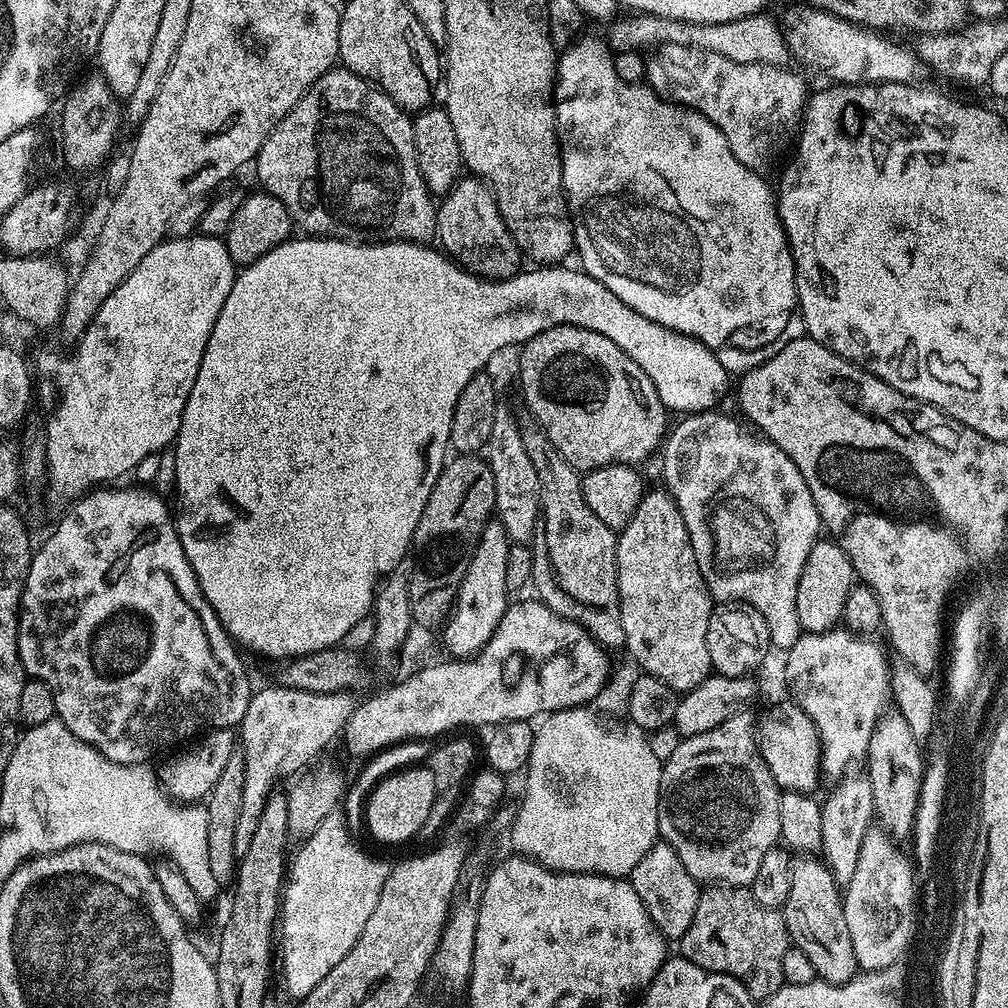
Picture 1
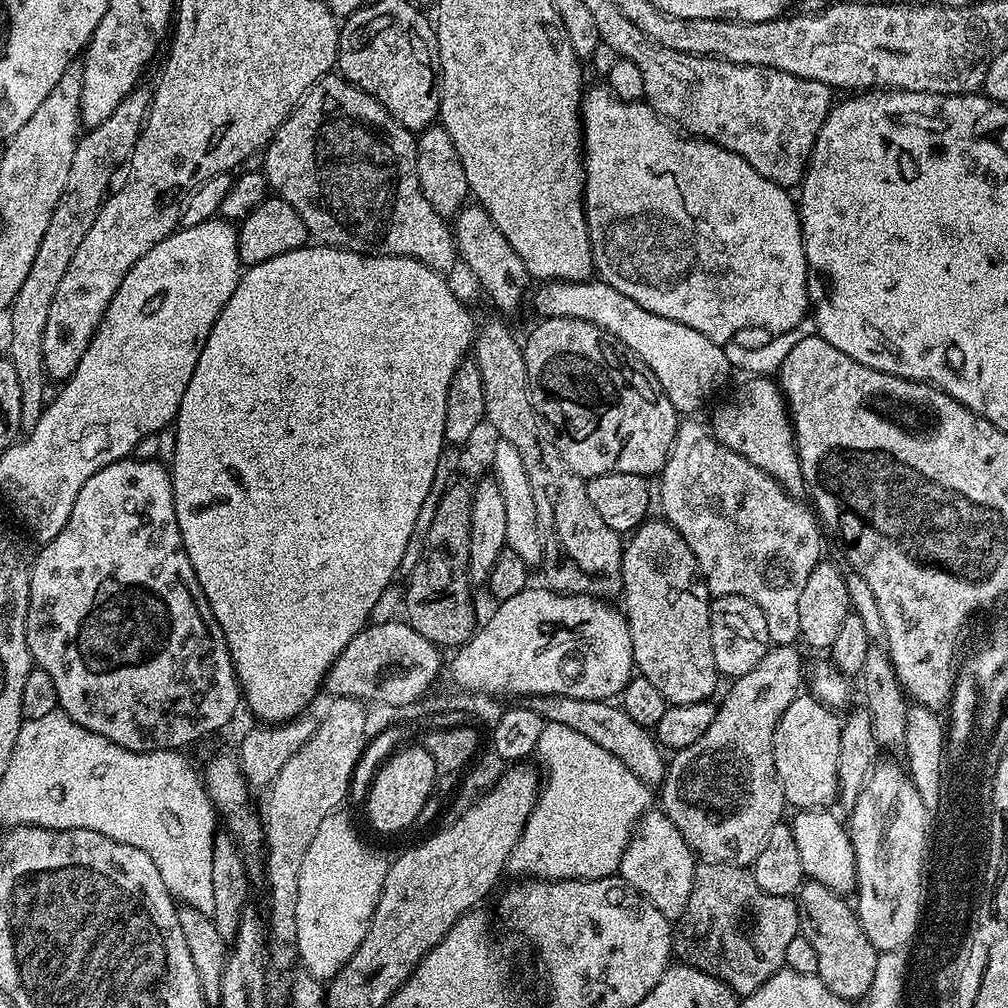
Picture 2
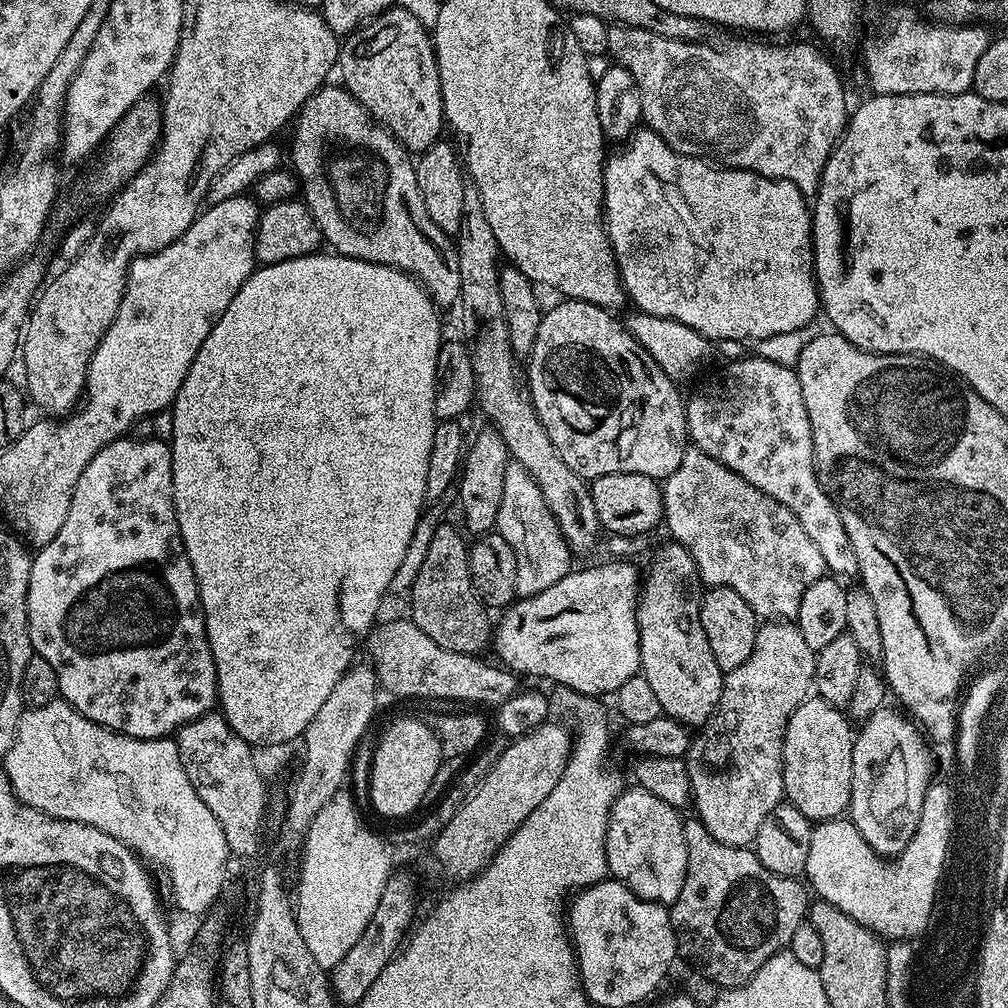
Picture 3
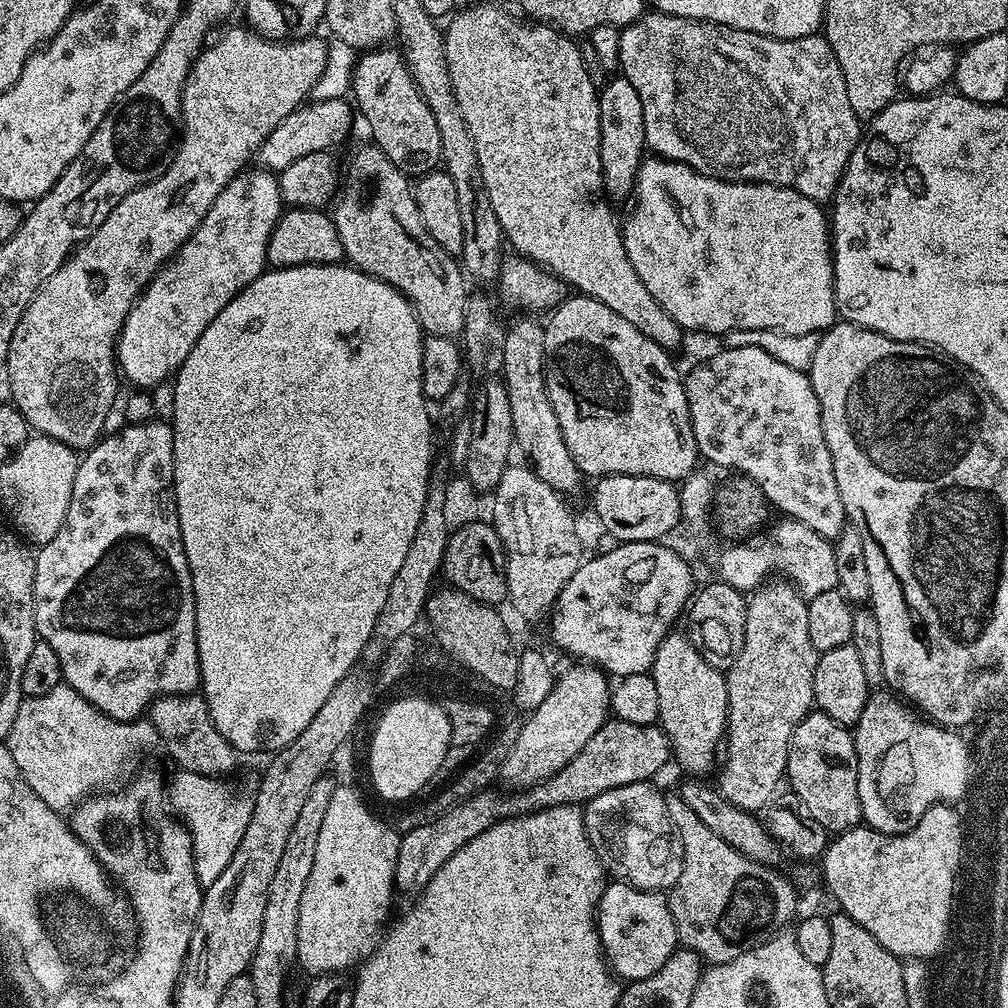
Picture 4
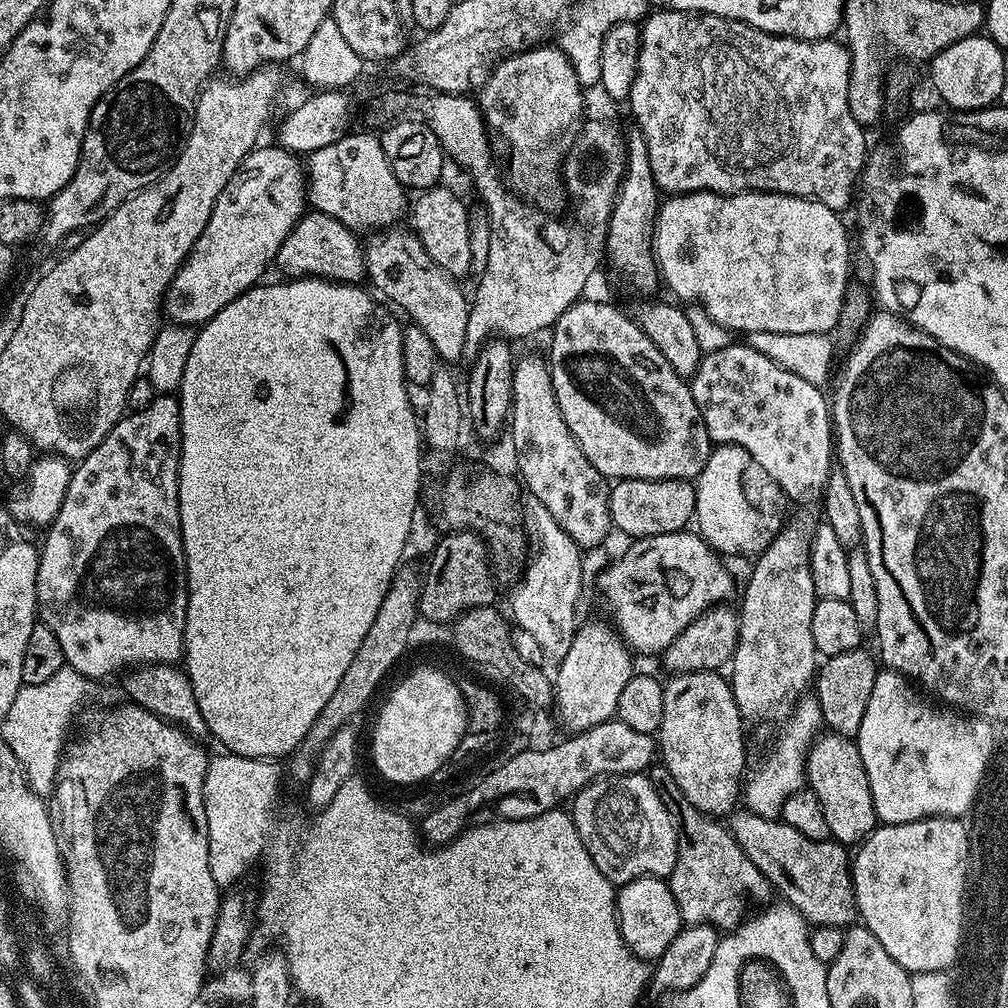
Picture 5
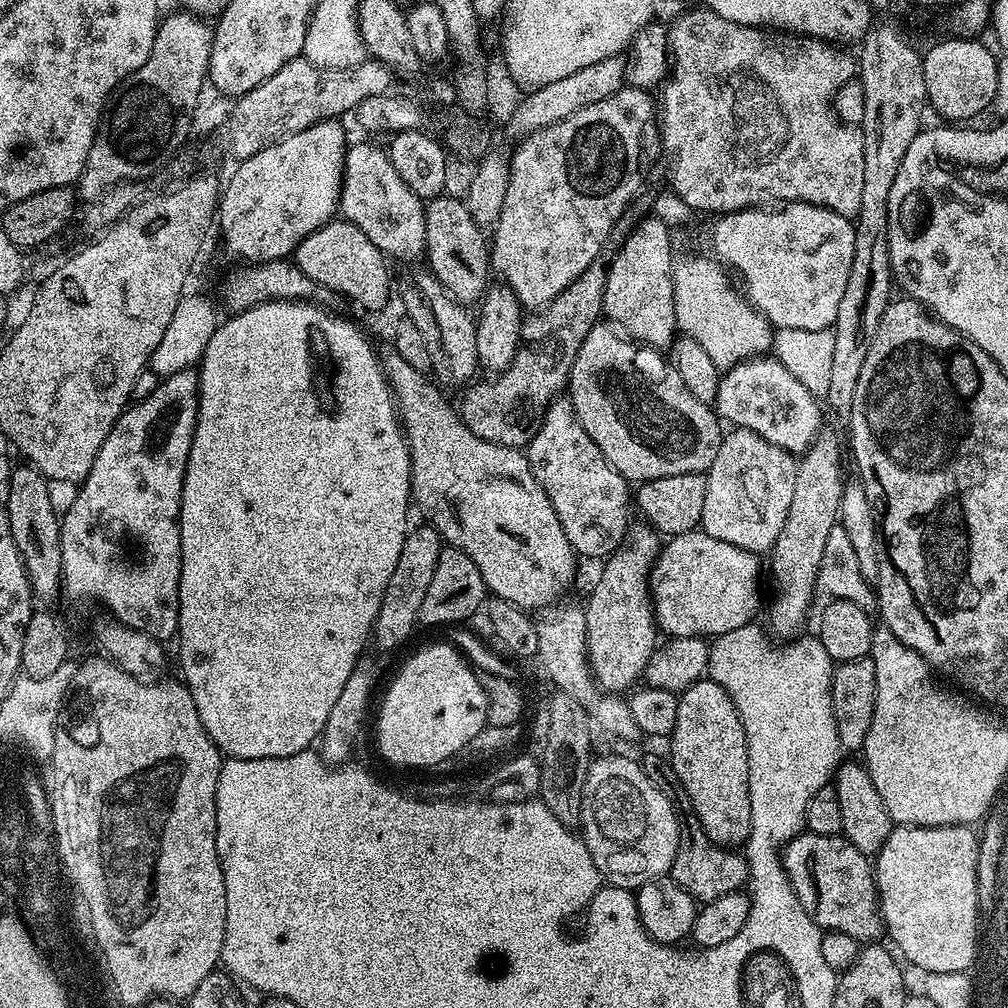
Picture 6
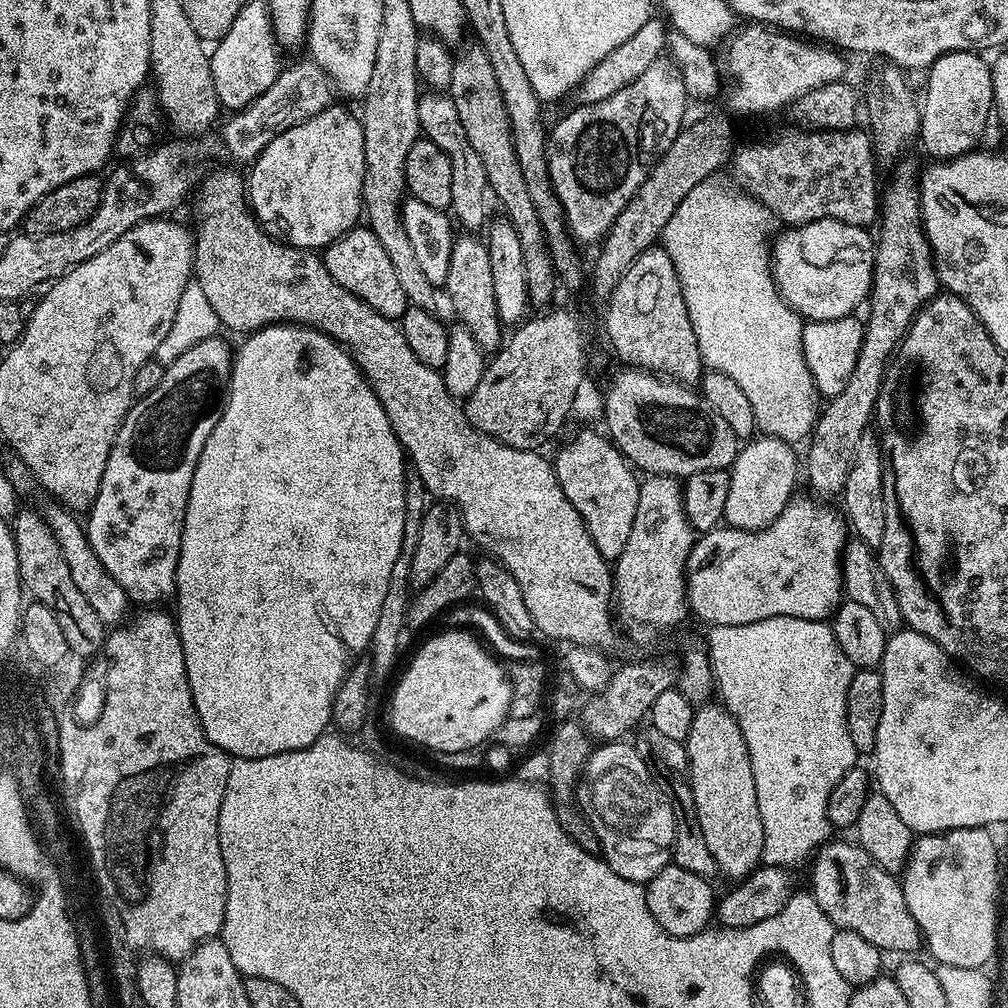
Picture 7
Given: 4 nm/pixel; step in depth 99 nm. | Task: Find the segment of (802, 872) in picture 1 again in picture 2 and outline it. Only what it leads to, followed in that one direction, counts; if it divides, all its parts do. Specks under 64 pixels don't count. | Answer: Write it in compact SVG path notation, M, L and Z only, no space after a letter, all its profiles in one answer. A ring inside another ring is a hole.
M808 880L800 887L796 909L800 915L800 935L808 939L818 954L816 975L831 992L843 1000L855 1002L859 996L861 999L868 995L874 982L878 953L870 938L866 938L855 907L844 900L847 899L841 893L822 886L816 880Z

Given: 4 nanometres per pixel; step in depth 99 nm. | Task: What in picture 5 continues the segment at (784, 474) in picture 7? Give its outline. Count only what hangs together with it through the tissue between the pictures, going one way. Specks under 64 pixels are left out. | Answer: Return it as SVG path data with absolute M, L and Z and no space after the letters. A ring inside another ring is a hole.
M717 445L694 487L697 531L718 554L757 556L784 526L784 512L788 506L784 492L766 470L754 462L753 455L740 446Z

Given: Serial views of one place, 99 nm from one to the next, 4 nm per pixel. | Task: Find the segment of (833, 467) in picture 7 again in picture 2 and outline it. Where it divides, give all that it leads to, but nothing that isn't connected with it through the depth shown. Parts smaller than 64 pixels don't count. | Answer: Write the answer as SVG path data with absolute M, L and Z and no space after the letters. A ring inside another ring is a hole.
M776 646L766 654L766 658L762 658L762 662L758 662L758 666L754 666L754 670L750 670L750 674L742 674L735 677L731 681L732 684L728 688L728 693L724 696L724 701L719 701L716 713L714 714L714 722L710 722L710 726L706 729L706 734L702 734L702 738L698 738L698 742L694 742L694 746L686 746L679 749L675 753L676 756L667 761L666 771L664 774L664 782L658 788L658 804L665 814L674 822L674 826L678 826L678 830L682 834L682 838L692 848L693 853L697 857L703 858L708 862L717 864L739 864L741 866L751 866L758 858L758 850L762 850L762 842L766 842L766 838L770 838L770 830L774 830L774 826L781 823L785 819L784 808L786 809L786 801L784 791L780 785L780 779L776 773L774 766L774 730L779 726L782 714L786 710L786 706L790 706L790 702L794 702L794 698L801 695L802 681L806 676L806 664L800 661L799 647L796 646Z

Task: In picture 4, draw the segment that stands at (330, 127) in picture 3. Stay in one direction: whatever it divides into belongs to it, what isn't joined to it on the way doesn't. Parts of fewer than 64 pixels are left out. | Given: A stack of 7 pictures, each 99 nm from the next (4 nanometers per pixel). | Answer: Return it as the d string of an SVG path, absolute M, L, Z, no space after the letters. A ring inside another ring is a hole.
M371 142L365 144L365 148L358 149L357 152L349 158L348 169L346 169L345 172L343 169L342 183L339 185L334 197L334 203L330 208L330 219L336 227L336 236L342 238L342 246L344 247L347 263L351 265L351 267L358 268L360 271L370 274L374 278L378 278L382 282L386 282L390 286L397 288L397 290L412 303L412 309L416 312L416 317L418 318L421 329L423 329L427 335L459 337L463 330L463 312L466 310L467 298L470 293L468 288L464 289L466 277L461 265L458 263L457 257L450 255L446 250L442 250L442 246L438 246L438 242L434 242L434 237L430 234L430 230L426 230L426 226L422 226L422 214L418 214L414 188L410 183L409 177L405 176L402 170L398 170L398 166L394 166L394 162L390 162L390 158L386 158L386 154L382 154L382 150L376 147L375 144Z

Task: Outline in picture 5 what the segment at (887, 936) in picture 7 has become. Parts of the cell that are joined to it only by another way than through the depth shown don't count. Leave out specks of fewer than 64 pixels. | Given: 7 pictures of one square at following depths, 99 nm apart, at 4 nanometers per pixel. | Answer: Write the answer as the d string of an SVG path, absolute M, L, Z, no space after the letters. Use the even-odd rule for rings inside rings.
M747 810L733 811L727 817L726 827L738 846L742 846L746 858L762 870L773 889L779 895L781 892L784 895L781 897L797 908L809 925L847 929L857 919L850 852L845 845L831 838L806 838L806 834L798 834L794 826L780 818L759 816Z

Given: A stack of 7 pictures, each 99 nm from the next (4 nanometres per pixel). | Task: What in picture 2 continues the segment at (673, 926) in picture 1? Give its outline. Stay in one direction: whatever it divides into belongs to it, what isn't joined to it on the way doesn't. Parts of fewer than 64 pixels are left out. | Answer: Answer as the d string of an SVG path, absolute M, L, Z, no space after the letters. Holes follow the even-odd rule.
M649 810L641 816L640 823L632 833L622 854L618 875L624 883L645 896L655 908L662 910L669 922L676 922L690 902L697 863L697 857L682 838L678 826L674 826L663 810Z

